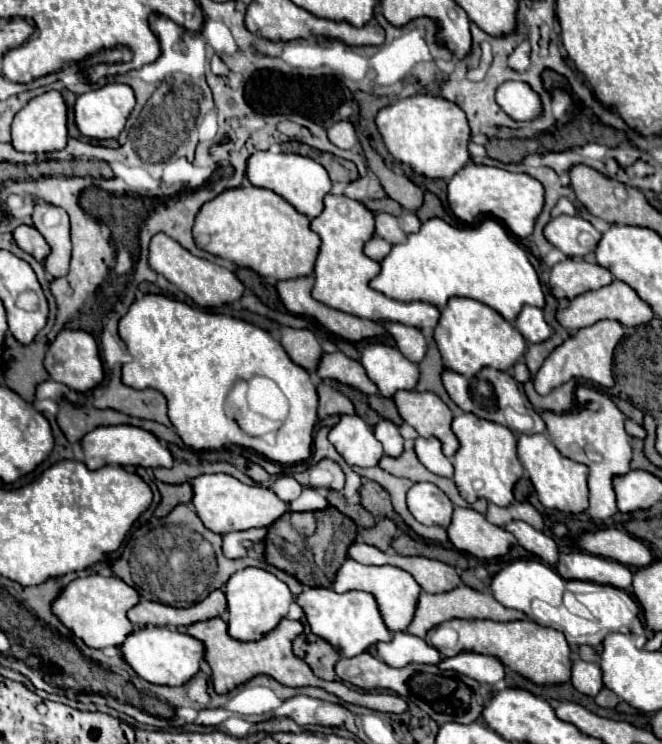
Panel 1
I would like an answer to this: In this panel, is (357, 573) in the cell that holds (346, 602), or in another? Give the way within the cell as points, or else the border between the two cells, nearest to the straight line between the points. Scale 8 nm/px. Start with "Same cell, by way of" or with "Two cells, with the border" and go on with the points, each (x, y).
Two cells, with the border (332, 588), (336, 592), (359, 590), (371, 593), (377, 600), (379, 611), (383, 616), (387, 629), (394, 632)

